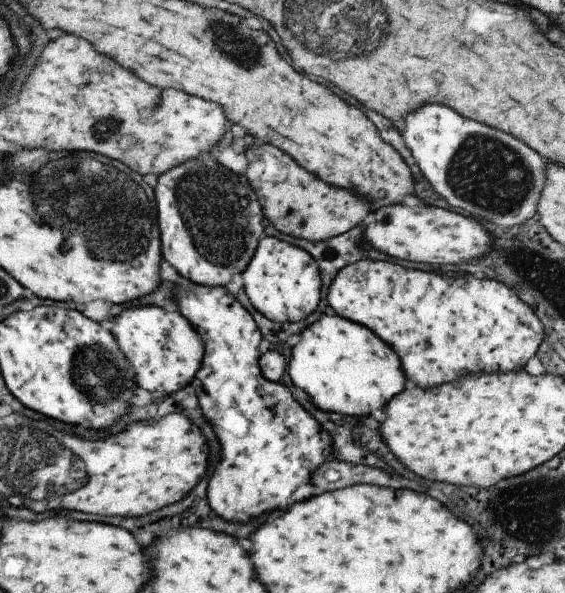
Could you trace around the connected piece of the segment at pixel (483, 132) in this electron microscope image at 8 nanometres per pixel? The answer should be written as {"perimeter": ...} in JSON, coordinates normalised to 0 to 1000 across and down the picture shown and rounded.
{"perimeter":[[[749,175],[724,189],[708,226],[745,293],[796,354],[827,361],[844,374],[858,371],[897,384],[947,368],[965,273],[926,239],[823,202],[805,185],[777,175]]]}

